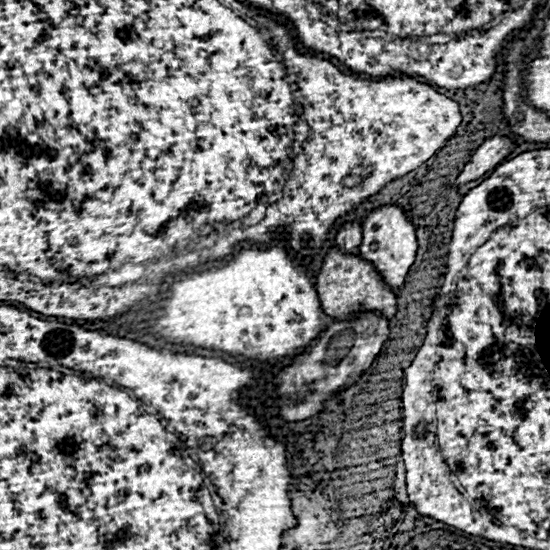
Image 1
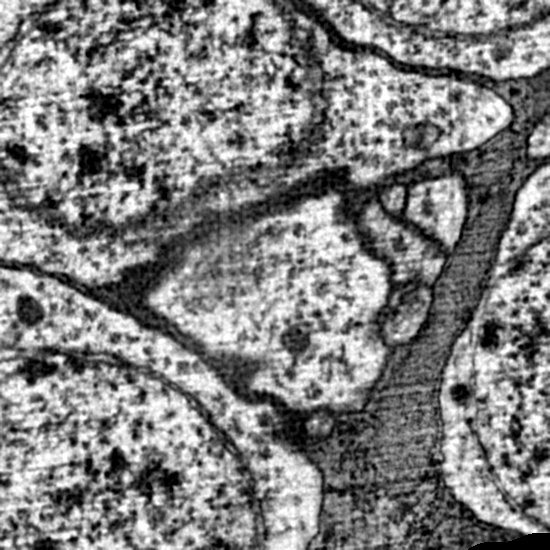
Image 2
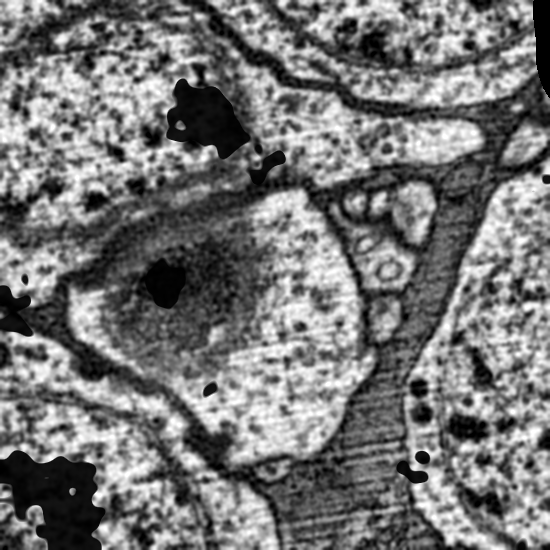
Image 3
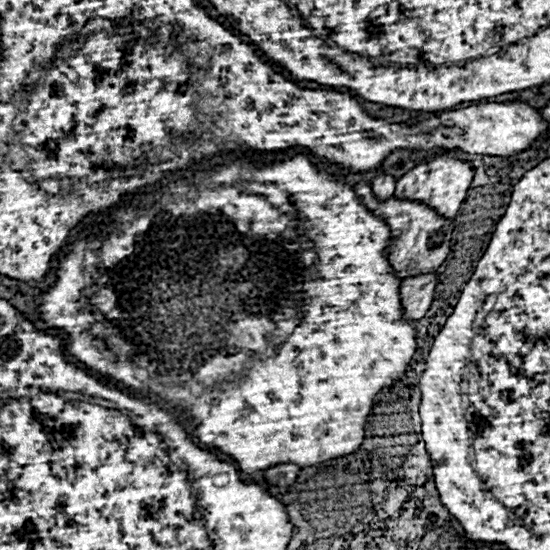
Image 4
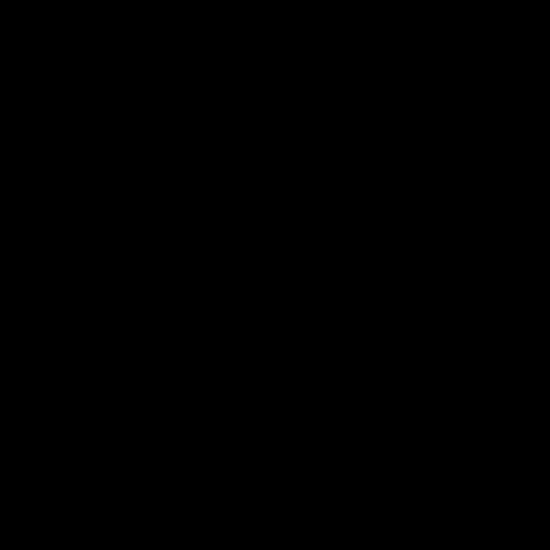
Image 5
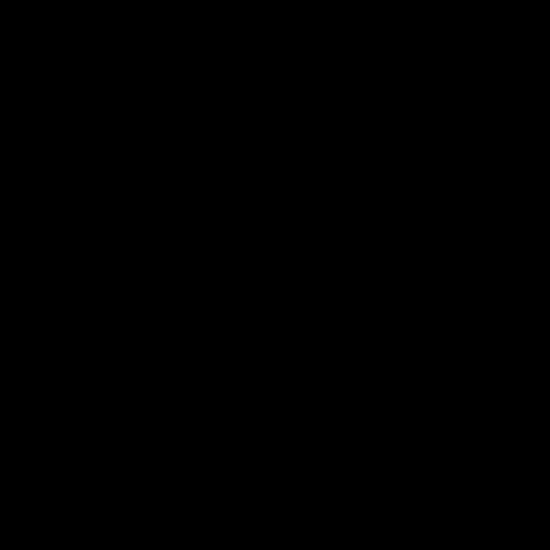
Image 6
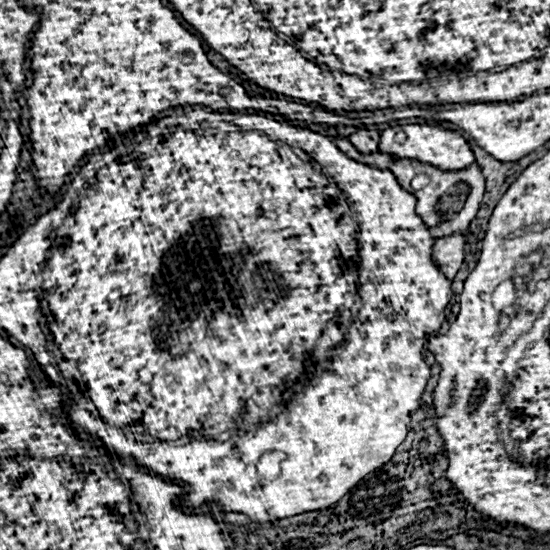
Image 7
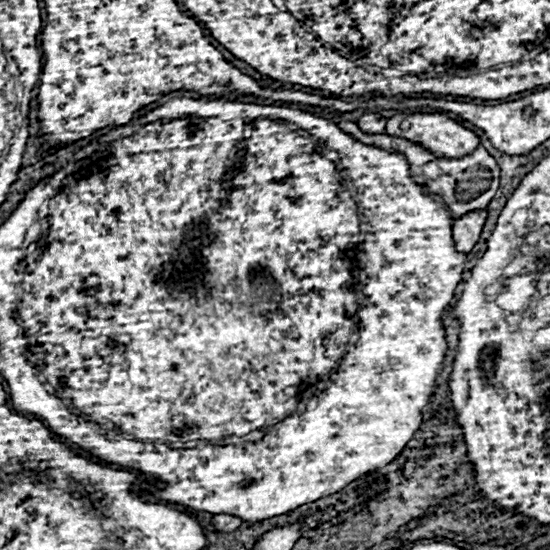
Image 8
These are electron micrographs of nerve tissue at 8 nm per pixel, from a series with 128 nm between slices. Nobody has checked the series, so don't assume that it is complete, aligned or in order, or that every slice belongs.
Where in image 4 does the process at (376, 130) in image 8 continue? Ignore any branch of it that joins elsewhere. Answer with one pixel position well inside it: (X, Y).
(383, 188)

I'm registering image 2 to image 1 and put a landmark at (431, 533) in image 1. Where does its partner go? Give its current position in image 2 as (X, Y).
(463, 525)

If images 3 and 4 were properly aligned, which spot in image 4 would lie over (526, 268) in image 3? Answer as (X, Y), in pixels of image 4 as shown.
(542, 266)

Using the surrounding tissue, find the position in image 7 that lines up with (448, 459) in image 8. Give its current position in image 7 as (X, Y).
(441, 458)

